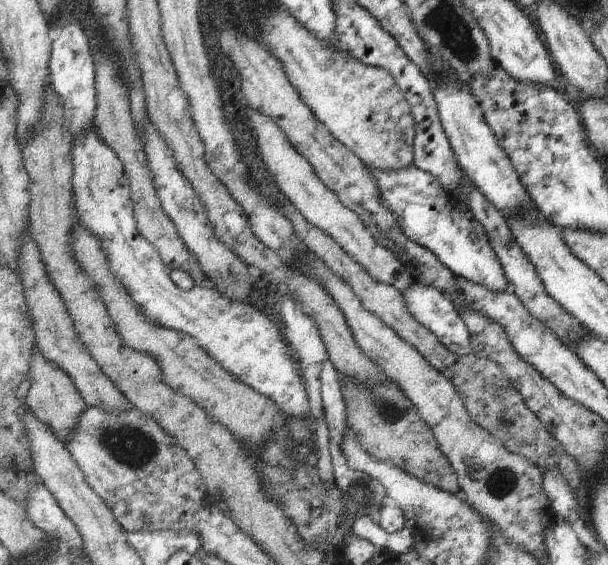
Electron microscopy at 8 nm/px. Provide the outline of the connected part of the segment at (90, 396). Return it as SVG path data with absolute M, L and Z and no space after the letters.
M29 230L22 237L17 274L20 276L24 288L24 297L33 319L36 338L34 341L37 350L47 359L47 362L54 363L71 377L87 407L99 407L109 414L120 413L131 408L130 402L111 382L111 379L103 374L97 361L89 354L89 351L77 336L72 318L65 308L60 294L53 288L51 281L48 279L44 262L41 260L40 250L30 237Z

